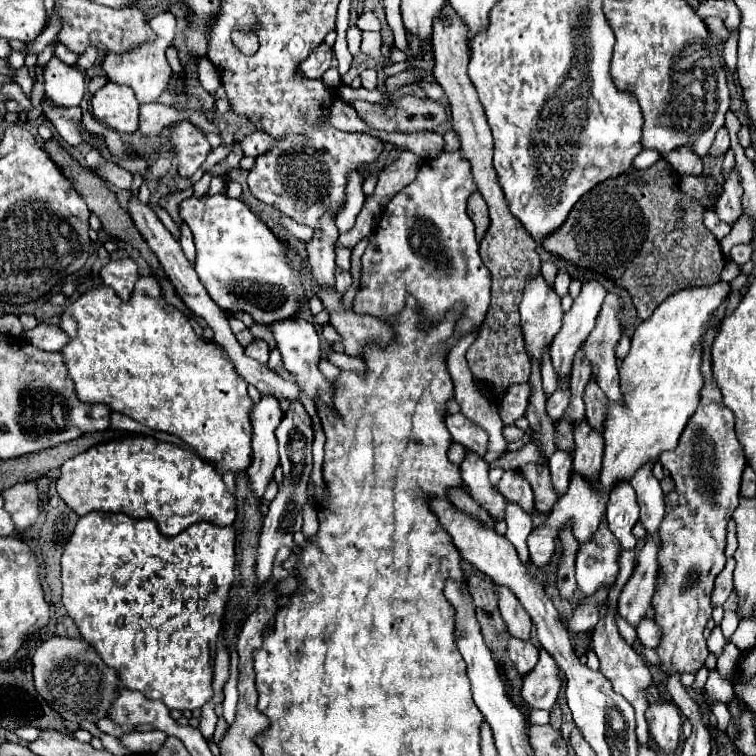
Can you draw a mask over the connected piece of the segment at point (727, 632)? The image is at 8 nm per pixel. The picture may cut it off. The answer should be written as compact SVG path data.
M726 611L720 627L722 627L722 635L724 635L726 639L730 639L732 633L736 631L736 627L738 627L738 615L736 615L736 611Z

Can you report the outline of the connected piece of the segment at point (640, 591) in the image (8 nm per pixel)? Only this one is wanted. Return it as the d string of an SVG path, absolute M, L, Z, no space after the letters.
M648 537L644 549L638 555L636 569L620 593L618 615L624 617L630 625L638 625L638 621L646 615L648 607L652 607L658 577L656 553L658 545L654 545L654 541L650 541Z

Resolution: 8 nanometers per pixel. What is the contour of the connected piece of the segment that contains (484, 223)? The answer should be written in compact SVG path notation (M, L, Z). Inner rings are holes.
M478 191L472 193L472 197L468 197L468 215L476 225L476 239L480 241L490 225L490 219L488 219L488 205Z

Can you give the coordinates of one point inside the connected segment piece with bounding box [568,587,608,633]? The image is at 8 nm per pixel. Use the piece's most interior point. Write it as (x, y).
(587, 615)

